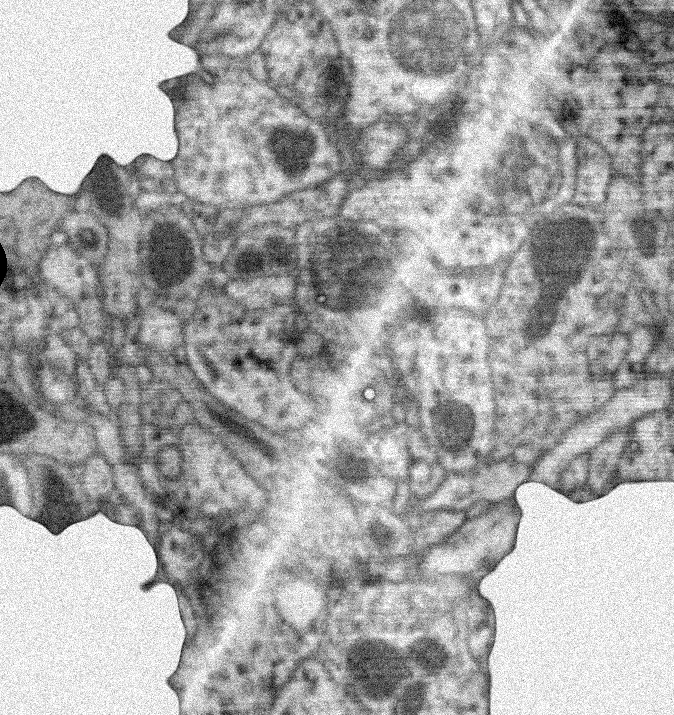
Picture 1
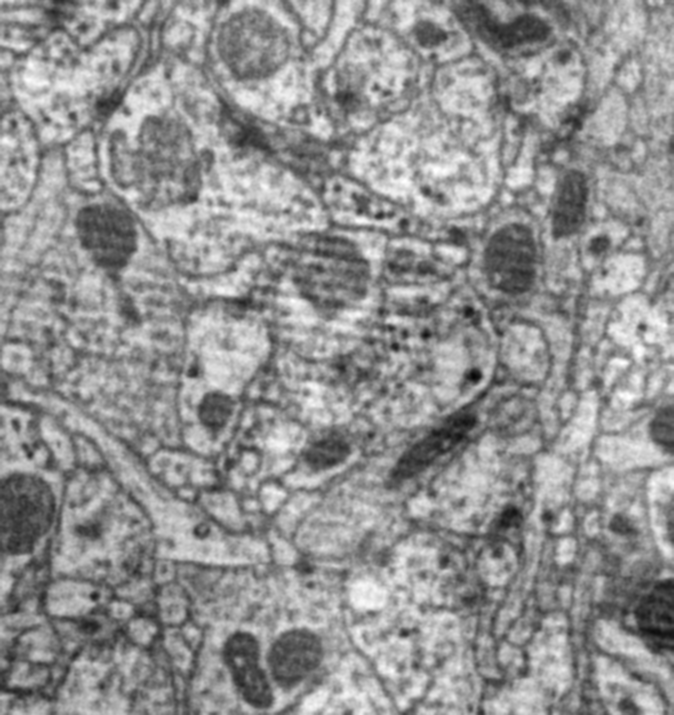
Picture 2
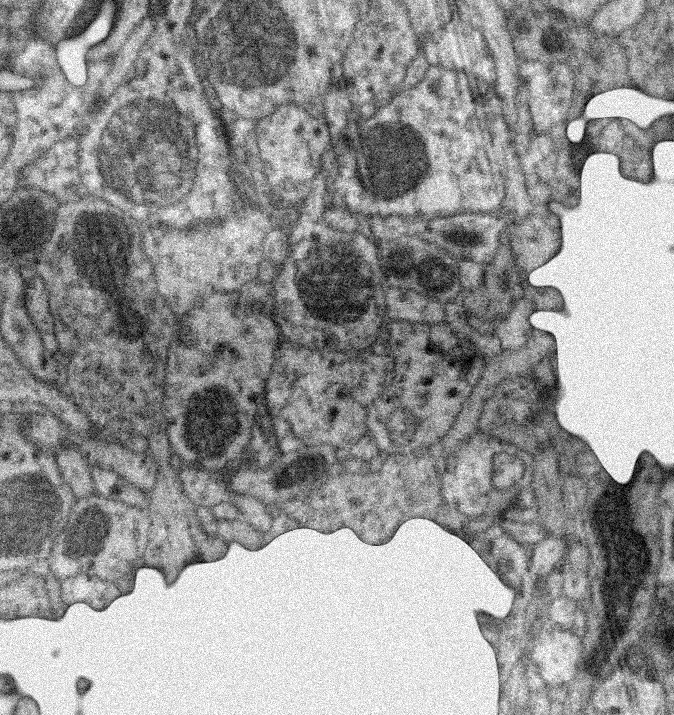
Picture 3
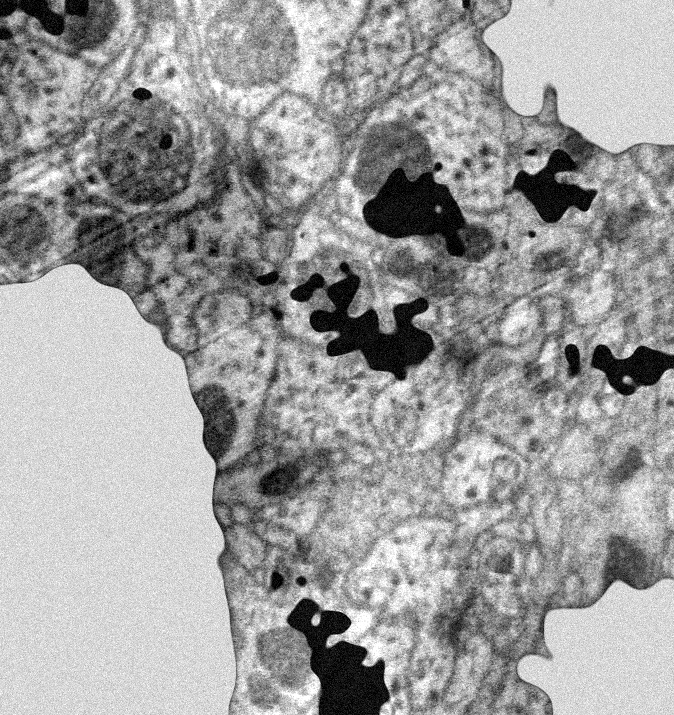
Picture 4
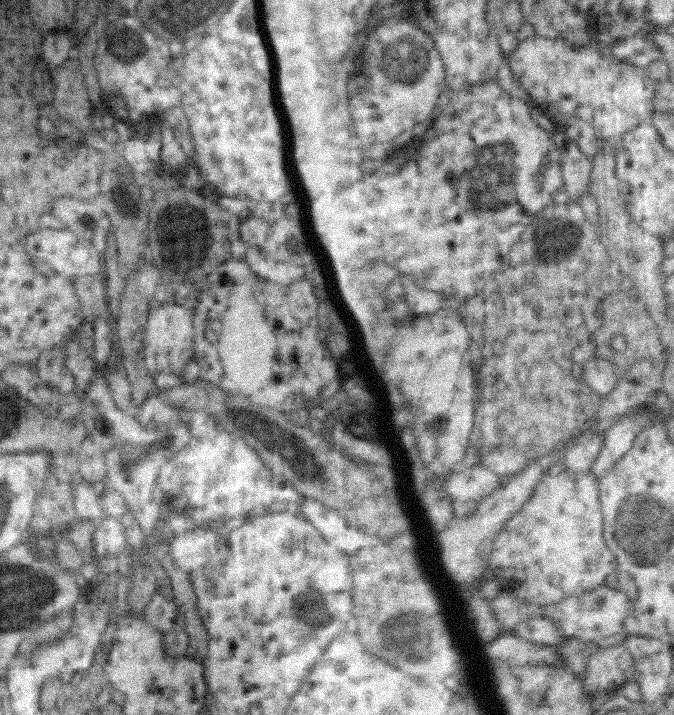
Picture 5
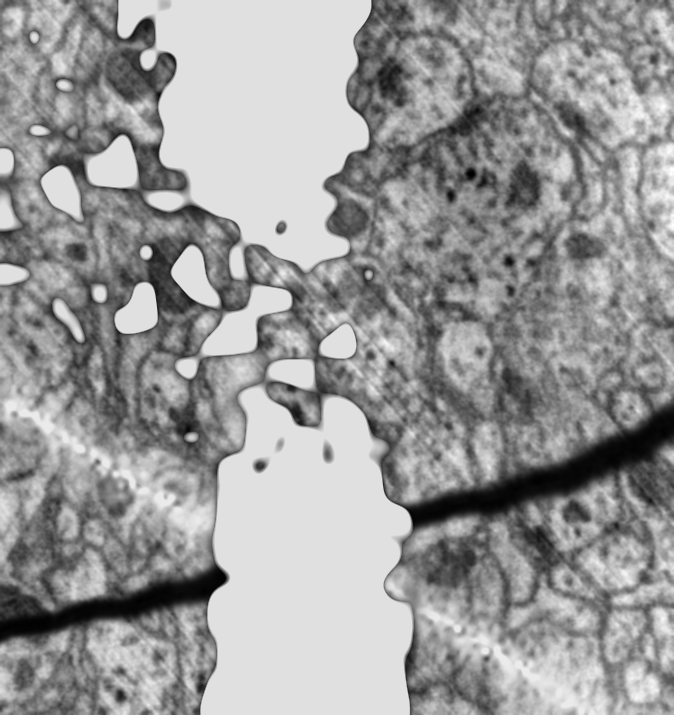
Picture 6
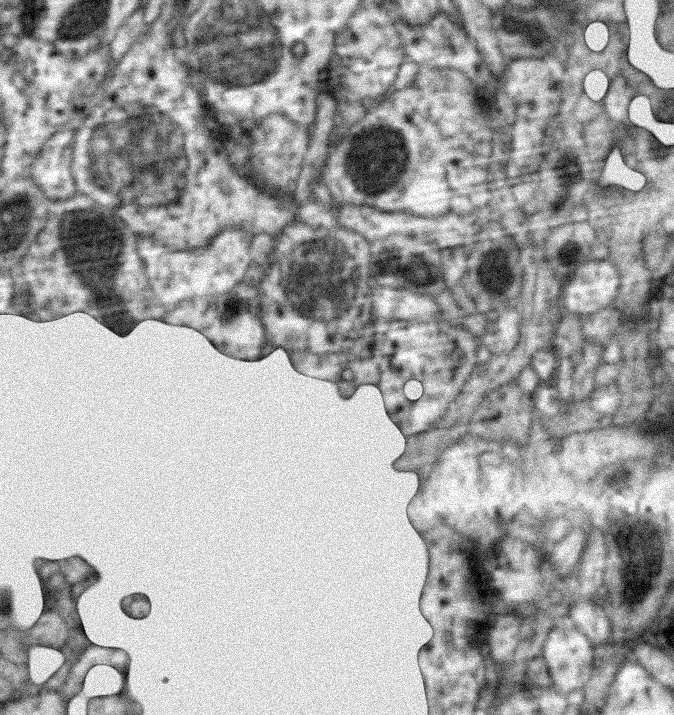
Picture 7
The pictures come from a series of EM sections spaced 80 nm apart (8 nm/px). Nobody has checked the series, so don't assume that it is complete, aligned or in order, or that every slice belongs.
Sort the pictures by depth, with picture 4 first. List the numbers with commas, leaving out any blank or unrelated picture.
4, 3, 7, 1, 2, 5, 6

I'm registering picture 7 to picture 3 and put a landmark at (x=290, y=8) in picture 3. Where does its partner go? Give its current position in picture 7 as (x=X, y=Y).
(x=277, y=8)

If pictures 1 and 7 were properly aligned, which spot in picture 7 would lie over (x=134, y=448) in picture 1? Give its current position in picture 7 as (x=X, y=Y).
(x=532, y=459)

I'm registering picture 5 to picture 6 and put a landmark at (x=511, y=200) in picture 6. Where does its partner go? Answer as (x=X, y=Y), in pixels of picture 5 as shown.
(x=481, y=192)

